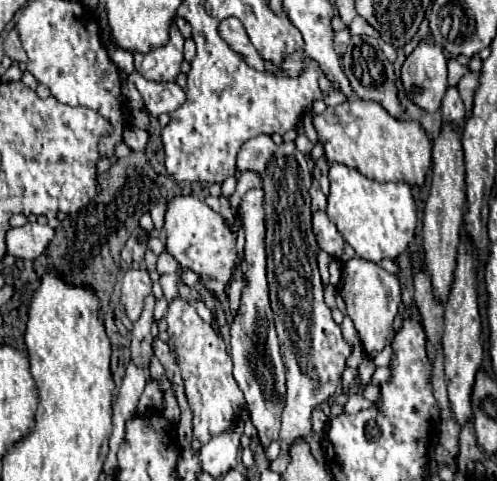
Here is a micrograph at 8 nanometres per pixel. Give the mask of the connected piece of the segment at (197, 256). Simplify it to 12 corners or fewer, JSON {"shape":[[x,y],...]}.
{"shape":[[202,199],[168,201],[166,251],[222,297],[236,235]]}

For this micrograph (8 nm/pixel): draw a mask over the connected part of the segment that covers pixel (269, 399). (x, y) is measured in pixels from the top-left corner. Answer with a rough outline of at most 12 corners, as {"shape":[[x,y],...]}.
{"shape":[[262,189],[240,203],[246,285],[234,379],[258,443],[280,439],[286,367],[268,301]]}

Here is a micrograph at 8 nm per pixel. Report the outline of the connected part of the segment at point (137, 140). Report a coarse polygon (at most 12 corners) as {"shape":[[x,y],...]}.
{"shape":[[124,131],[124,143],[132,151],[144,151],[146,131]]}

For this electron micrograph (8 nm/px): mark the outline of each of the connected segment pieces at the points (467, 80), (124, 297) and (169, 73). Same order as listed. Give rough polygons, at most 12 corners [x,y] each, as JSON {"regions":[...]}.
{"regions":[[[466,73],[458,83],[458,93],[466,111],[472,107],[478,73]],[[146,269],[124,273],[120,301],[132,323],[152,291]],[[172,23],[168,45],[134,53],[136,71],[156,83],[176,81],[185,39]]]}

